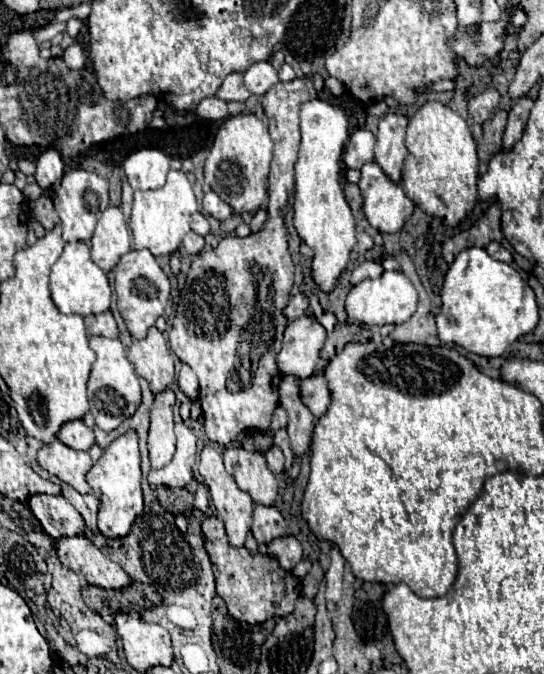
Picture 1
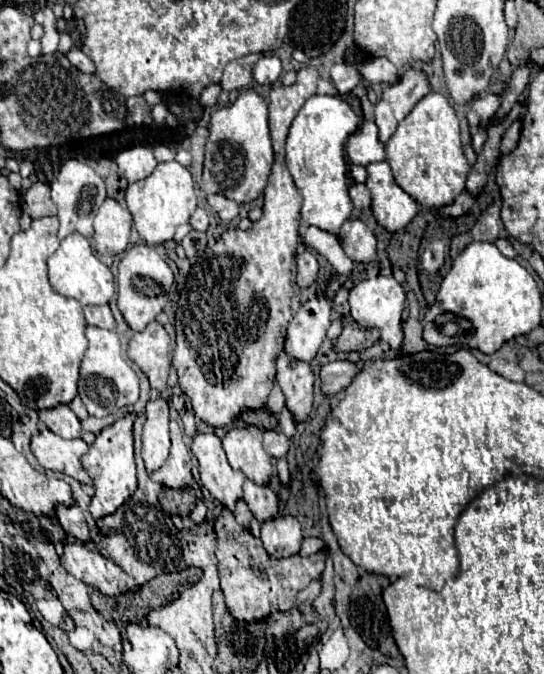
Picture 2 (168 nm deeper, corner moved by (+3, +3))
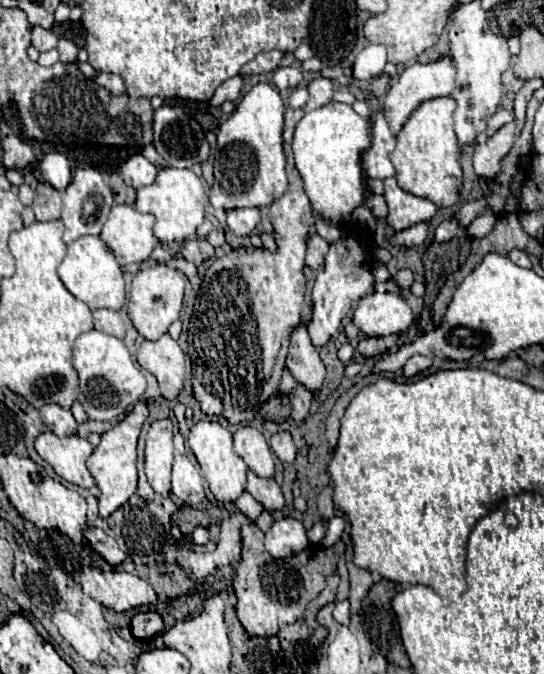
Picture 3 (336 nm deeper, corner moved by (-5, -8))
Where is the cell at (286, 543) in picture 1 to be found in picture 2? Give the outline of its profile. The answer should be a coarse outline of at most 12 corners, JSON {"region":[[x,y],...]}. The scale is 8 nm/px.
{"region":[[296,517],[262,523],[260,539],[272,557],[300,551]]}

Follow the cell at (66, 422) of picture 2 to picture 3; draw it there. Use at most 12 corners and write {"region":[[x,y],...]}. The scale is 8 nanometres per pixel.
{"region":[[40,408],[40,418],[56,436],[76,434],[70,410]]}

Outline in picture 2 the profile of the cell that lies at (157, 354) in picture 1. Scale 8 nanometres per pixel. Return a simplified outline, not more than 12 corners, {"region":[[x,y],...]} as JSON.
{"region":[[158,321],[134,333],[128,357],[164,391],[170,337]]}

